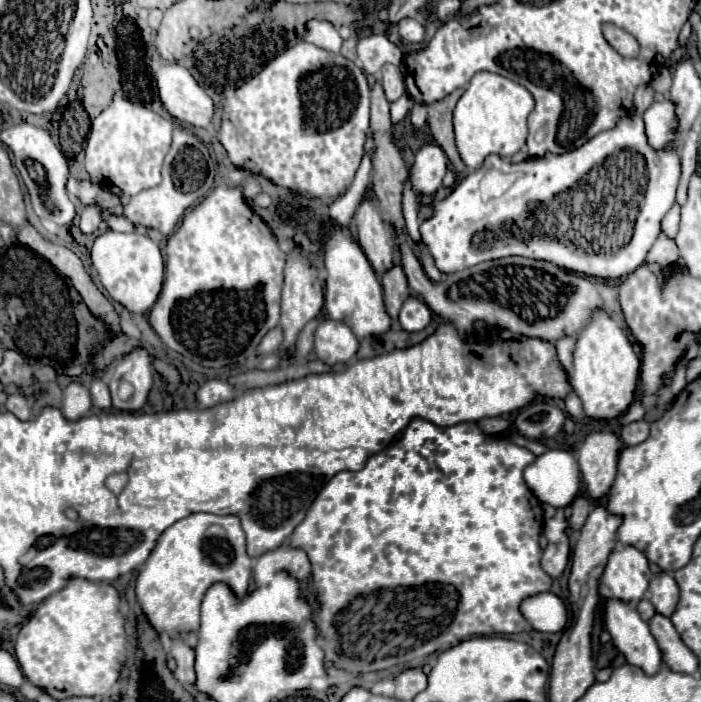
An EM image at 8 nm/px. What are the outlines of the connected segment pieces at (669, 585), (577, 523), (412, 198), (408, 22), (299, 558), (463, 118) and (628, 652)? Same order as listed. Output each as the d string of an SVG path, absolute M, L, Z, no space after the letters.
M658 572L650 580L650 588L646 592L646 598L654 604L656 612L670 616L678 604L678 584L672 574Z
M576 498L576 500L572 502L570 526L572 526L574 530L580 530L580 528L582 528L582 524L586 522L592 506L594 506L594 500L590 500L590 498Z
M408 179L404 185L402 196L402 209L403 217L405 220L405 226L407 233L416 243L420 241L419 233L419 212L420 204L418 203L416 196L412 190L410 180Z
M412 18L402 20L398 24L398 30L400 30L400 36L410 44L418 44L424 38L424 26L418 20L412 20Z
M282 544L280 548L270 550L256 560L256 566L254 566L256 584L260 586L262 578L266 578L268 574L274 574L278 570L286 570L292 576L296 576L298 580L304 580L310 576L310 560L308 560L306 552L302 552L300 548L290 548L288 544Z
M478 72L470 80L468 90L462 94L454 108L456 146L462 156L462 162L470 170L478 170L488 154L496 154L502 158L514 156L526 144L526 120L532 110L534 98L526 88L522 88L522 84L498 76L494 72Z
M604 600L604 626L612 636L614 646L626 656L628 664L642 668L646 674L660 670L660 648L650 634L648 624L638 616L638 610L624 600Z

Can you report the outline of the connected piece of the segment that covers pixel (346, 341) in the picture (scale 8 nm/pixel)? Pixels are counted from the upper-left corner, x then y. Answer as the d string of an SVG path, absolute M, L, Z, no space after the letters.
M324 318L318 322L318 328L314 332L314 354L330 364L346 364L348 360L354 358L358 350L358 338L354 332L336 320Z

